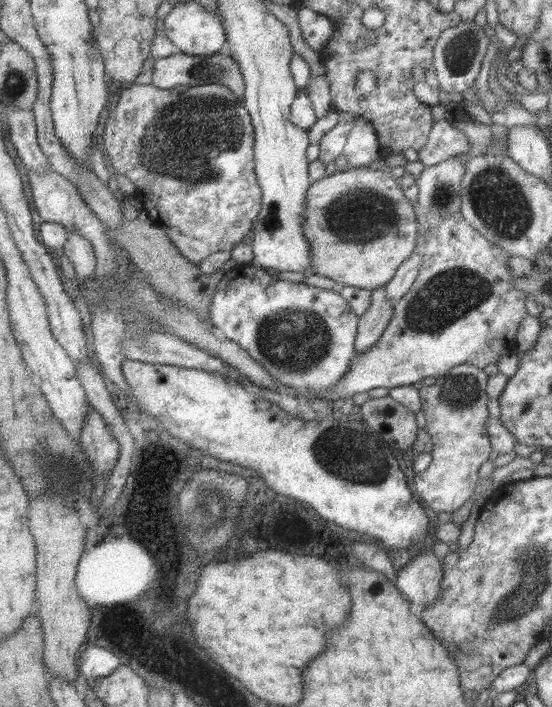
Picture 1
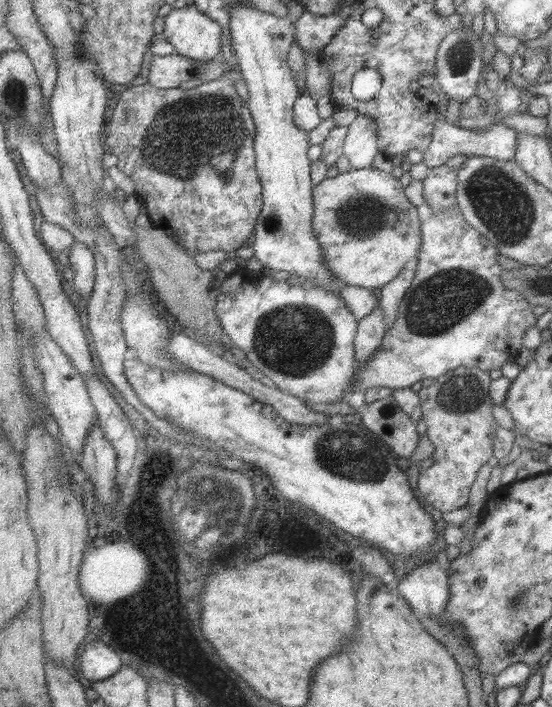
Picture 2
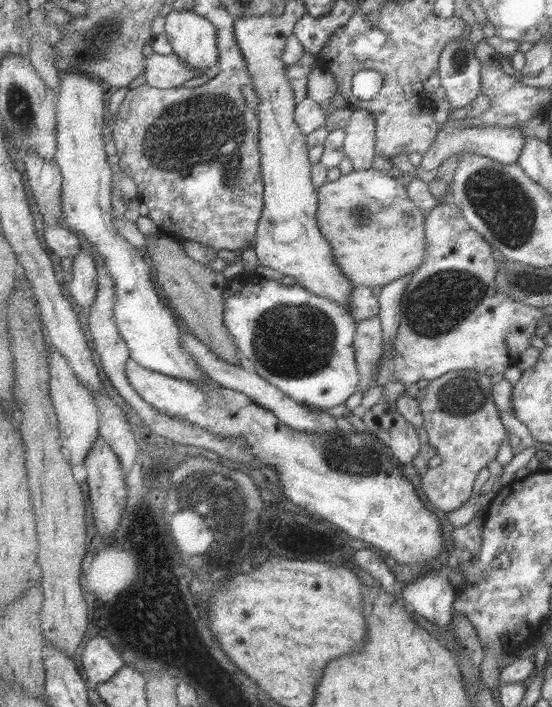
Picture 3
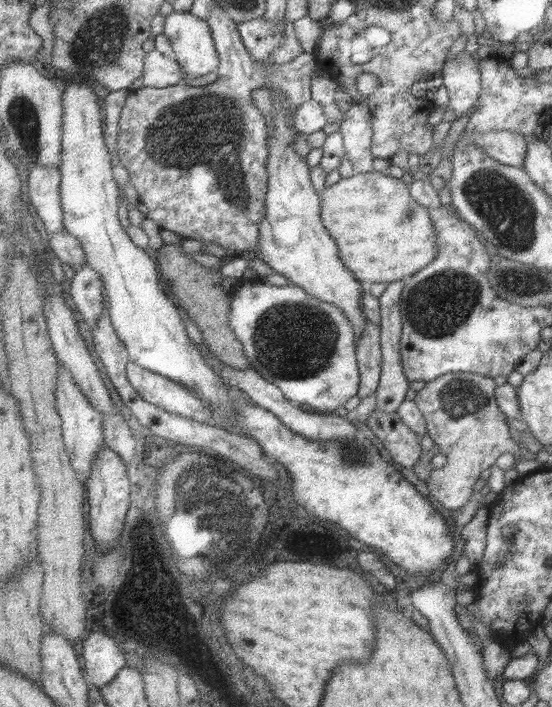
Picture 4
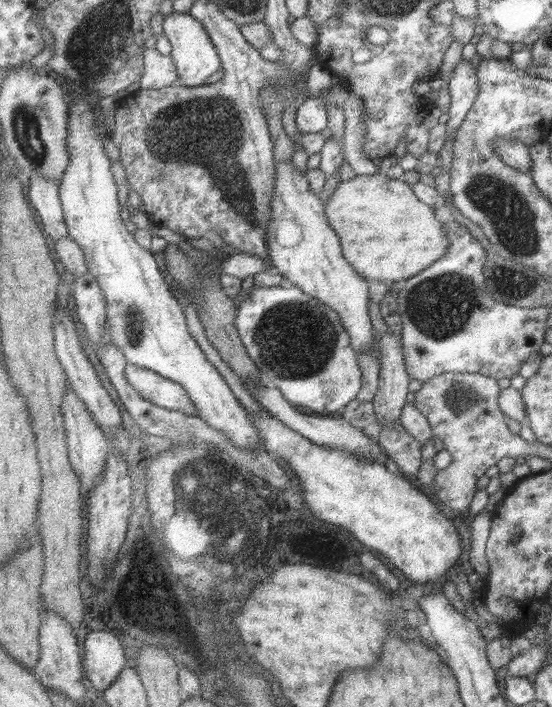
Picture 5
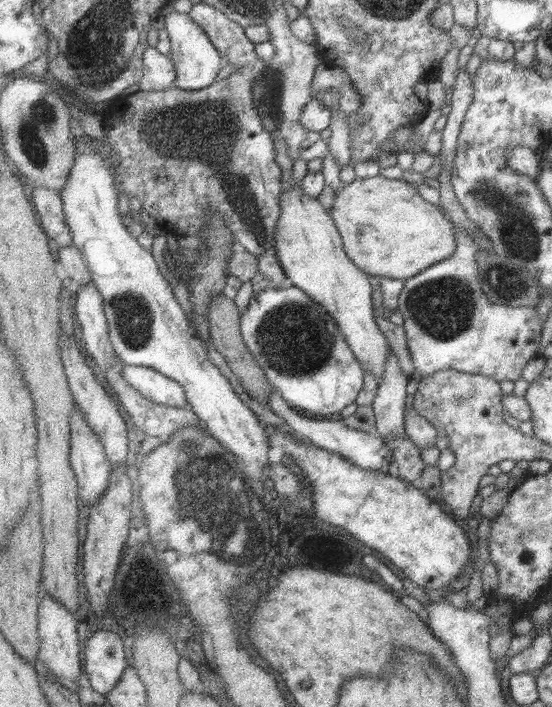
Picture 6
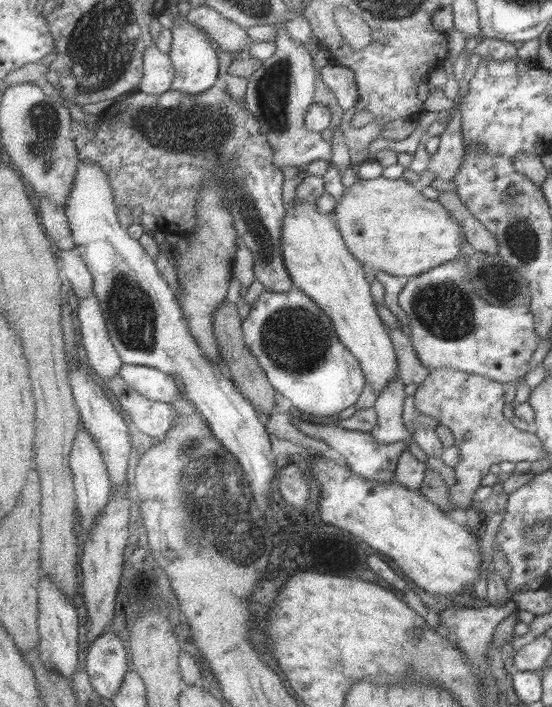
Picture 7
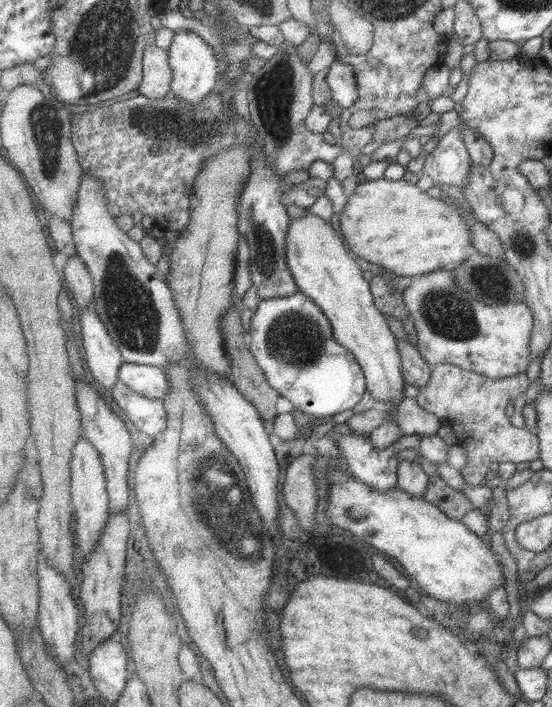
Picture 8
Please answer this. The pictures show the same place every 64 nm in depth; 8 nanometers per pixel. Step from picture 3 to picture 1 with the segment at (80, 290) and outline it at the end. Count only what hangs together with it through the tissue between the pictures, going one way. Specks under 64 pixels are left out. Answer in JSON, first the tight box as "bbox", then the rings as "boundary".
{"bbox":[63,230,98,282],"boundary":[[[69,230],[69,238],[63,249],[75,268],[75,274],[79,274],[79,278],[83,282],[93,280],[98,267],[98,258],[93,242],[87,240],[85,236],[81,236],[77,230]]]}

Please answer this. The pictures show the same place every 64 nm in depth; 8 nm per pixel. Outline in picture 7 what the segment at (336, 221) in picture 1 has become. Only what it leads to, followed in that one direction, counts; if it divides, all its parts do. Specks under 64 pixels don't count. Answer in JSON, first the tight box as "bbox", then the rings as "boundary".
{"bbox":[335,175,465,277],"boundary":[[[410,175],[397,180],[379,176],[374,179],[357,179],[353,185],[345,190],[345,198],[338,202],[335,208],[338,227],[346,240],[349,250],[361,261],[376,271],[385,271],[393,276],[411,277],[429,272],[433,268],[453,262],[461,258],[465,240],[463,225],[453,218],[449,209],[439,201],[430,200],[418,190]]]}

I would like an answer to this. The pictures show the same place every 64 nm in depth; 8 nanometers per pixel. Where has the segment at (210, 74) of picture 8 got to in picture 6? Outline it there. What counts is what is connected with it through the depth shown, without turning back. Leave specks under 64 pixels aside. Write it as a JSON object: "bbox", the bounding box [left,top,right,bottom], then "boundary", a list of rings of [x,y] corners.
{"bbox":[164,10,225,90],"boundary":[[[173,10],[164,18],[164,27],[169,32],[172,41],[170,57],[176,65],[177,80],[173,86],[183,90],[201,90],[218,83],[215,79],[219,70],[225,65],[221,51],[213,44],[205,30],[189,14],[182,14]]]}

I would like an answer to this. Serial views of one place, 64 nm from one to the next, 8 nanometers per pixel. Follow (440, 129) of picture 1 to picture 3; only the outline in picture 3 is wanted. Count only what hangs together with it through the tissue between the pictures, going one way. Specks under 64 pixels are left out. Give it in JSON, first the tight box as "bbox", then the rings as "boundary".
{"bbox":[420,122,524,172],"boundary":[[[446,122],[440,126],[440,134],[436,139],[436,144],[429,152],[422,155],[420,167],[423,170],[435,172],[447,158],[451,158],[453,154],[460,155],[461,153],[479,153],[489,157],[491,160],[496,160],[501,164],[516,164],[517,156],[521,153],[524,146],[524,137],[518,128],[503,128],[503,126],[470,126],[457,129],[457,126]]]}

